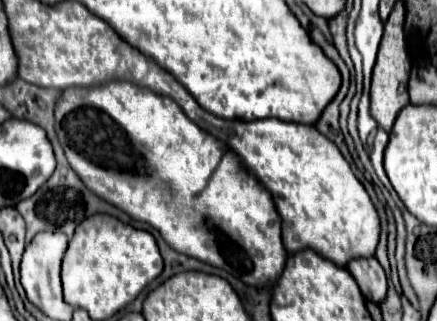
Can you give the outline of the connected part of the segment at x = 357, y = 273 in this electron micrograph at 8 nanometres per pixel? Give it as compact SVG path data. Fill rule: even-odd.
M356 258L348 264L348 272L358 282L366 300L374 304L382 304L388 292L386 274L376 258Z

